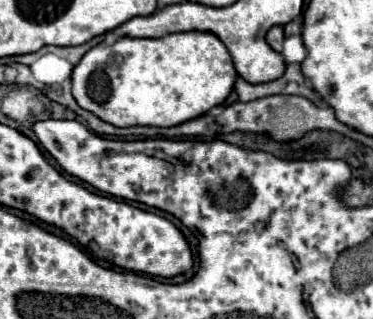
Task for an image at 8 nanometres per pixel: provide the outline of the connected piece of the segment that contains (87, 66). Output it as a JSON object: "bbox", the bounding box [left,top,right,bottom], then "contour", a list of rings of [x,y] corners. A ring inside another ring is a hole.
{"bbox":[73,32,237,126],"contour":[[[177,32],[163,38],[119,38],[113,46],[91,48],[73,70],[77,104],[113,126],[177,126],[223,104],[233,90],[237,70],[225,44],[211,32]]]}

